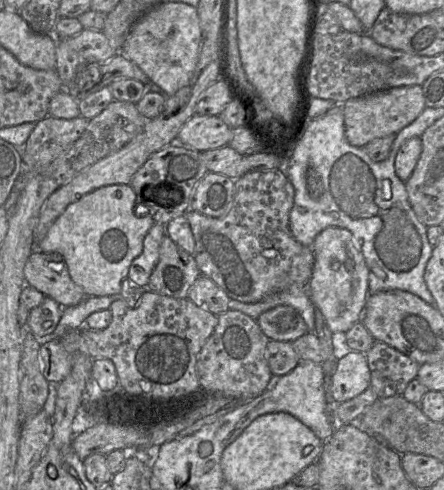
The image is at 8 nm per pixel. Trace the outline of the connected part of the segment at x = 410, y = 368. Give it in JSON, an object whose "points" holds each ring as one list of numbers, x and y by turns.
{"points":[[375,341,365,356,370,370,370,386,376,391,378,398,402,395,407,384,416,379,419,364,382,341]]}

